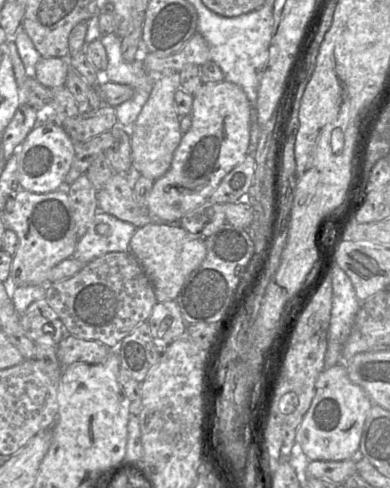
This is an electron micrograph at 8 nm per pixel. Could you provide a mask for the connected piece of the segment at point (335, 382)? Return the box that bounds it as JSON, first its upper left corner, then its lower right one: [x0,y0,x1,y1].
[295,364,373,461]

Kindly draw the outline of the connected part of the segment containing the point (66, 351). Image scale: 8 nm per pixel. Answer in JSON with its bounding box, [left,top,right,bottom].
[57,334,109,367]

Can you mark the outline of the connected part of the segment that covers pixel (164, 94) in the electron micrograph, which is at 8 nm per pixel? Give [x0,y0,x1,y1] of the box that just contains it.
[129,73,183,180]

